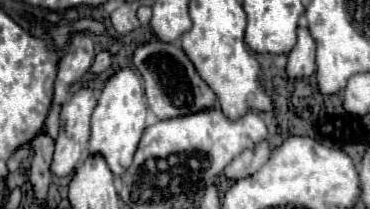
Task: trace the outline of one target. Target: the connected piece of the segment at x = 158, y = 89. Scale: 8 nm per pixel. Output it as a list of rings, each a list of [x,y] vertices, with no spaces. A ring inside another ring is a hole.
[[[148,42],[134,52],[134,66],[144,78],[146,102],[158,120],[162,118],[178,118],[186,114],[194,114],[204,108],[216,106],[216,94],[210,86],[198,76],[194,64],[188,60],[184,50],[178,44],[166,42]]]

